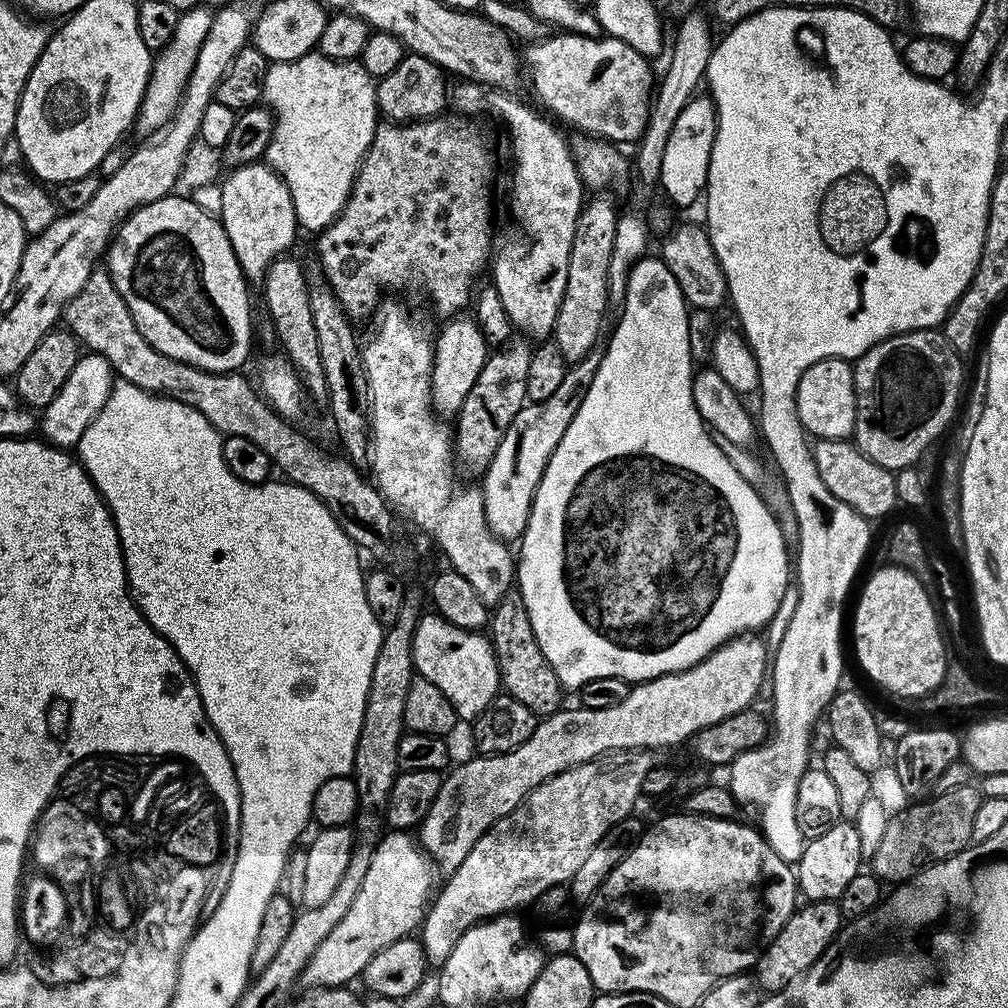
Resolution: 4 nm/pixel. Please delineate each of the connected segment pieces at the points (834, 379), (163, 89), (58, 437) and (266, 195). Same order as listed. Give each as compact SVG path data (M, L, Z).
M823 360L802 374L796 387L796 409L805 432L822 440L848 440L856 431L856 391L853 365L847 360Z
M207 6L181 11L178 30L174 30L174 38L170 38L170 42L163 50L155 53L152 73L144 91L144 101L140 104L140 110L134 121L135 131L145 134L157 132L176 113L176 107L184 96L184 88L188 85L188 79L194 70L198 50L202 50L202 42L206 42L206 34L212 25L213 15L213 9L211 7L208 9Z
M95 354L81 355L74 370L70 370L70 378L62 382L62 390L54 394L54 402L47 404L39 413L39 435L53 448L75 449L82 434L86 434L86 426L90 426L90 422L98 418L102 406L106 406L106 398L110 398L113 383L114 373L106 358Z
M267 163L241 164L233 167L219 185L222 210L219 221L229 236L230 245L245 277L252 282L263 281L266 270L278 256L285 255L296 240L298 223L290 190L279 173Z

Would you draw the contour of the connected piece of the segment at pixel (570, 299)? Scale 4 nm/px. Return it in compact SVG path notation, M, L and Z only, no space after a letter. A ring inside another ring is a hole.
M596 194L580 210L574 230L574 246L570 246L570 274L566 274L566 294L558 310L554 339L558 350L569 362L581 360L593 351L604 328L604 315L610 311L608 303L608 271L613 253L615 226L618 217L611 195Z

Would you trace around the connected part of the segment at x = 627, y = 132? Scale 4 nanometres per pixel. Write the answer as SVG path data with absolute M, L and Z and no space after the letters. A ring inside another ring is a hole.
M551 34L542 40L533 40L527 45L528 49L522 52L522 64L526 69L526 80L532 83L532 92L540 99L539 107L545 113L551 114L557 121L565 120L572 128L577 128L577 133L595 136L599 139L609 141L617 146L625 146L631 142L639 141L643 132L647 128L649 105L654 99L654 82L652 84L652 68L649 57L643 56L634 50L634 47L628 46L626 42L620 41L616 37L602 35L598 38L590 38L589 36L574 36L571 34Z

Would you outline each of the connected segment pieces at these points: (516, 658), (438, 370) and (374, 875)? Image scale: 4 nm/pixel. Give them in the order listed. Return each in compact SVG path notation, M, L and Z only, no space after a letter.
M520 591L507 592L495 604L490 612L487 631L490 633L492 649L498 662L503 691L518 698L522 706L530 706L530 710L534 710L538 718L547 718L560 711L565 703L566 692L558 674L554 674L550 662L546 662L542 646L538 646L538 638L534 634L534 626L530 626L530 614Z
M457 314L443 321L444 329L435 333L432 350L432 407L441 417L452 418L459 413L466 394L470 394L490 349L476 320L468 314Z
M385 831L374 850L374 858L370 858L366 879L358 889L354 903L350 905L350 910L346 910L342 922L338 922L338 926L334 926L334 930L326 934L322 946L314 950L310 962L304 968L303 983L317 988L338 988L347 985L352 982L348 980L354 979L355 976L357 979L363 973L366 962L370 962L370 958L374 958L378 950L390 946L390 942L400 940L403 936L412 936L415 928L417 931L423 925L424 913L428 911L434 899L434 893L438 888L436 875L438 875L436 861L420 847L417 837L411 831Z

